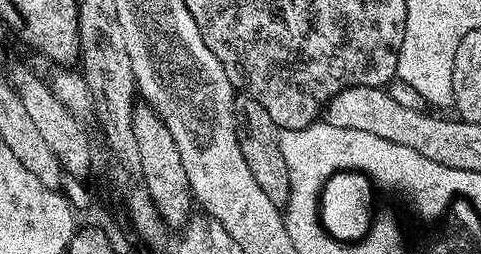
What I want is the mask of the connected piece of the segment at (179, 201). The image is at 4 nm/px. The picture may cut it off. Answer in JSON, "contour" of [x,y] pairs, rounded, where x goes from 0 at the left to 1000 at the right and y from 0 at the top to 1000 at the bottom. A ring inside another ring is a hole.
{"contour":[[[301,409],[279,421],[274,496],[283,520],[283,642],[295,681],[291,728],[304,748],[304,764],[328,835],[331,858],[347,894],[376,898],[399,839],[399,768],[391,693],[383,681],[383,642],[374,634],[374,598],[366,583],[366,551],[358,551],[358,520],[333,457]],[[397,811],[397,815],[395,815]]]}

